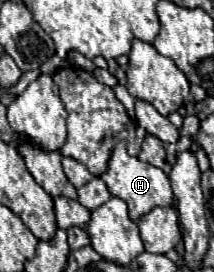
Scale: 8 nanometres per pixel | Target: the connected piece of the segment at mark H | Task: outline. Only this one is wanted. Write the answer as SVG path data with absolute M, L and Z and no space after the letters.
M125 142L117 144L117 148L113 150L113 156L109 160L109 170L101 178L105 180L105 184L107 184L107 188L113 196L127 202L129 218L133 222L137 222L141 216L149 214L157 206L173 206L173 202L175 202L167 174L161 168L155 168L151 164L141 162L135 156L129 156L127 148L125 148Z

